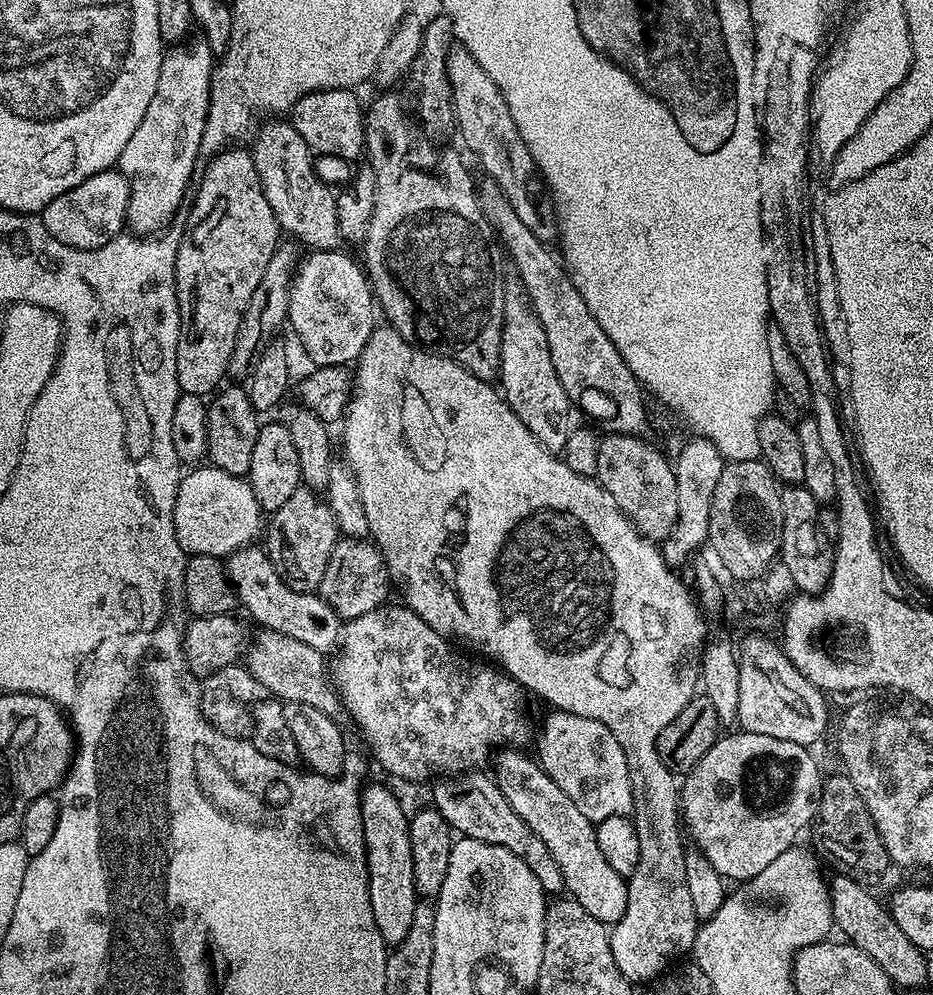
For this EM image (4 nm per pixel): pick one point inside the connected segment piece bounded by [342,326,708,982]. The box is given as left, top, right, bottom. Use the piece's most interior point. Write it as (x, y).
(491, 538)

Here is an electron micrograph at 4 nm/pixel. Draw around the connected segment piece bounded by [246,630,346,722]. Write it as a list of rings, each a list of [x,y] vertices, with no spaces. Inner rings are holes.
[[[267,630],[257,633],[246,649],[246,667],[258,682],[262,682],[265,693],[281,702],[306,702],[306,706],[322,710],[322,714],[331,720],[343,721],[346,716],[344,703],[332,685],[330,664],[325,653],[314,650],[314,646],[306,646],[306,642],[286,638],[286,634]]]

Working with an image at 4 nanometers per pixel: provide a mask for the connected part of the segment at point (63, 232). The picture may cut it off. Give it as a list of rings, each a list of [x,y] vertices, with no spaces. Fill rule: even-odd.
[[[99,172],[94,174],[94,178],[86,178],[86,182],[74,186],[74,190],[58,194],[58,198],[54,198],[54,202],[44,208],[42,219],[46,230],[58,238],[58,242],[74,246],[78,250],[95,250],[106,246],[106,242],[125,231],[129,198],[130,186],[121,172]]]

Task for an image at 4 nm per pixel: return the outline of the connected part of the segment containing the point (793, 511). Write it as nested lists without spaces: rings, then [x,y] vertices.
[[[788,486],[781,491],[782,502],[782,538],[780,539],[779,559],[784,560],[797,589],[804,594],[819,594],[828,587],[834,566],[834,544],[826,540],[819,532],[818,514],[821,505],[816,503],[814,494],[802,486]]]

